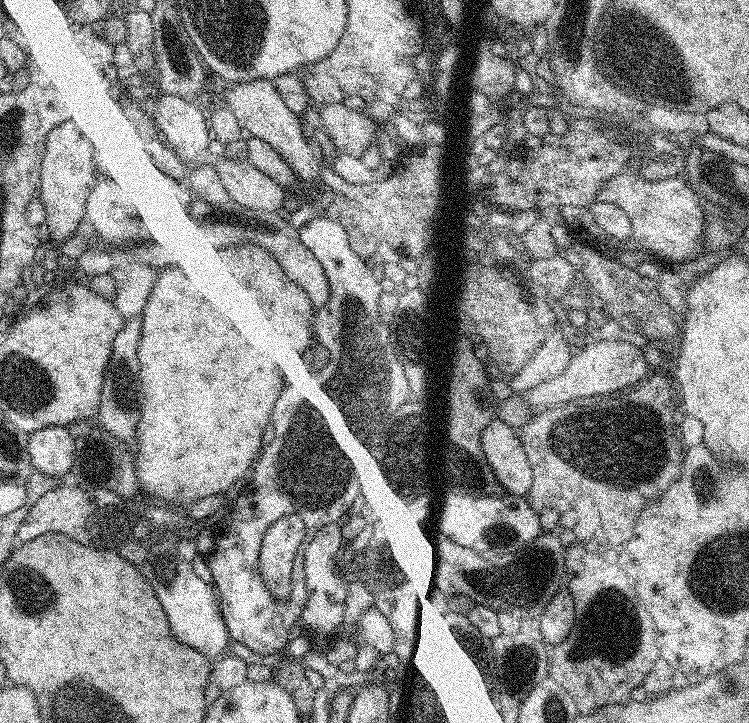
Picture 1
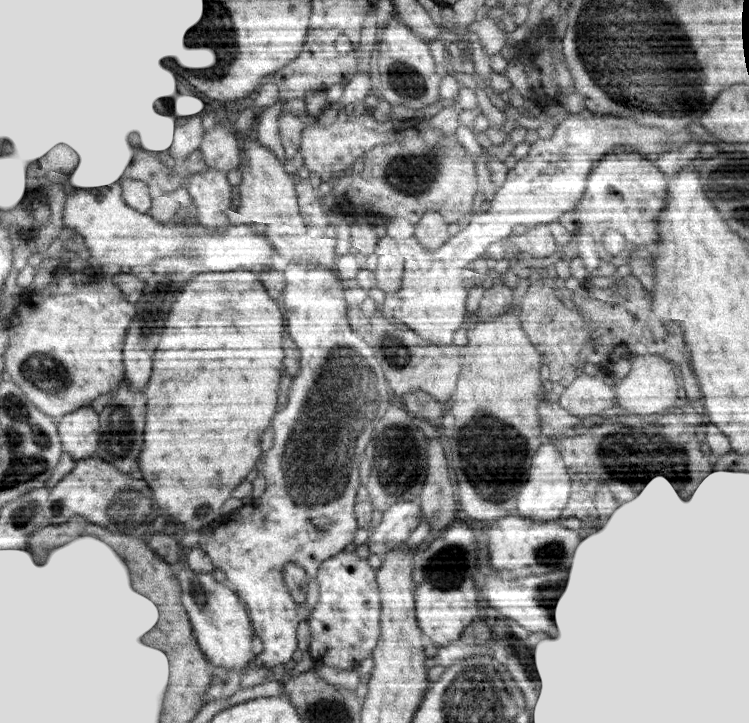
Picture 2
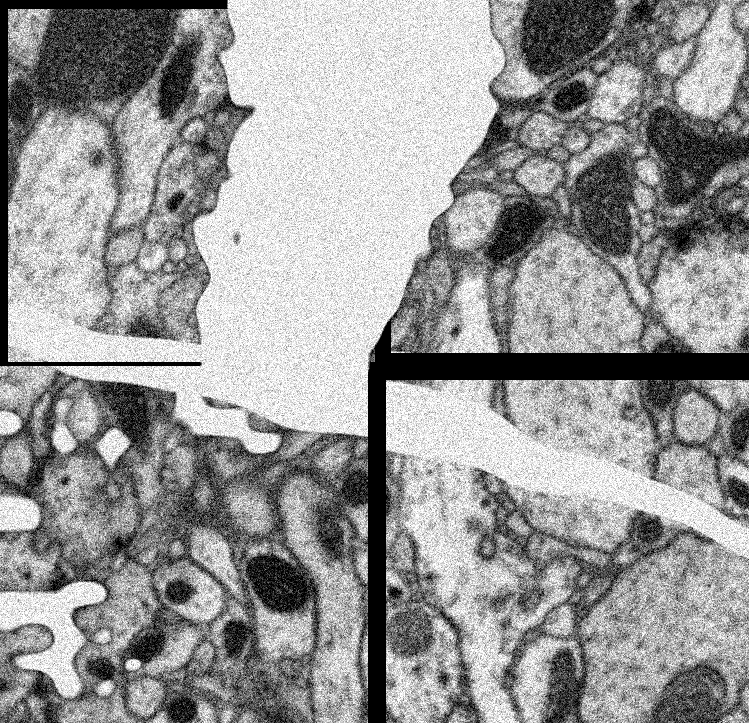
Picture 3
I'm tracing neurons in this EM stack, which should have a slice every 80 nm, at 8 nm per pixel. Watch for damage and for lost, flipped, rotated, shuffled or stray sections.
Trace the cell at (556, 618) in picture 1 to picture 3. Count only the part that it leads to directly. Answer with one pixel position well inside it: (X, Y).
(143, 697)

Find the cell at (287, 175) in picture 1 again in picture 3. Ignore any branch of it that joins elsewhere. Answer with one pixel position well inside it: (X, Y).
(541, 132)

